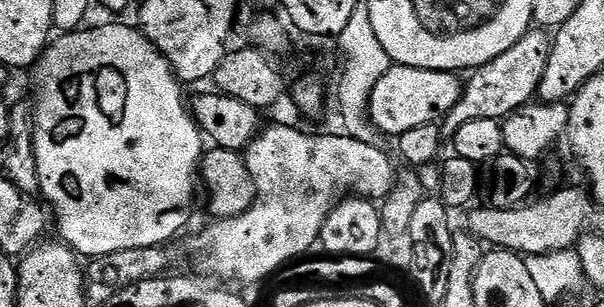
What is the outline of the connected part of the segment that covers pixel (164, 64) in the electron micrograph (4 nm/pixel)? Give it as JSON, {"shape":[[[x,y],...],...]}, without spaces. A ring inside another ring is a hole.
{"shape":[[[99,25],[96,29],[87,29],[88,27],[80,27],[74,31],[64,32],[62,35],[56,36],[54,40],[48,44],[47,48],[39,55],[37,64],[34,66],[33,74],[35,73],[35,99],[33,98],[34,108],[34,128],[35,128],[35,155],[37,163],[37,175],[39,176],[38,192],[43,193],[42,200],[49,206],[51,204],[50,212],[53,214],[53,225],[59,228],[62,244],[75,250],[76,254],[83,259],[94,259],[96,257],[104,257],[110,253],[117,251],[129,251],[130,249],[154,249],[156,247],[166,246],[166,241],[171,241],[183,228],[187,225],[187,220],[191,217],[191,204],[195,201],[195,181],[197,185],[197,178],[201,173],[201,162],[205,152],[205,138],[203,130],[194,119],[192,110],[183,102],[184,86],[181,84],[175,72],[171,70],[171,64],[161,55],[161,51],[157,51],[157,47],[153,47],[153,43],[149,43],[146,35],[139,32],[138,28],[127,25]]]}

